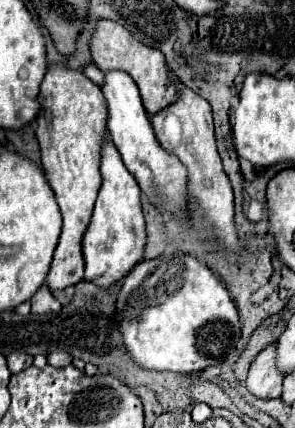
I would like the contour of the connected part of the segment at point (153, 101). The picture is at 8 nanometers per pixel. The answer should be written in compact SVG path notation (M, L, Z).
M107 19L99 21L93 41L91 41L91 53L93 53L93 63L103 73L119 69L119 71L125 71L127 75L131 75L131 79L137 83L137 87L141 91L143 105L149 115L159 113L161 109L165 109L173 101L177 101L177 85L171 79L171 73L169 73L163 53L159 49L139 43L125 27L117 25L115 21L107 21Z

